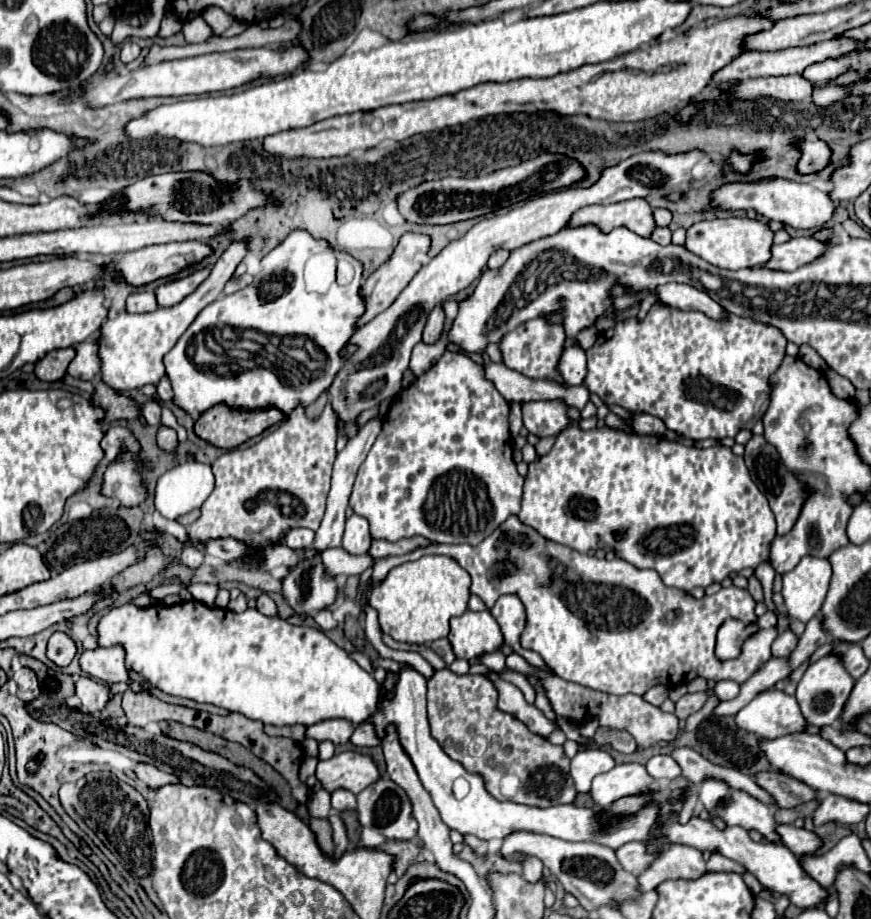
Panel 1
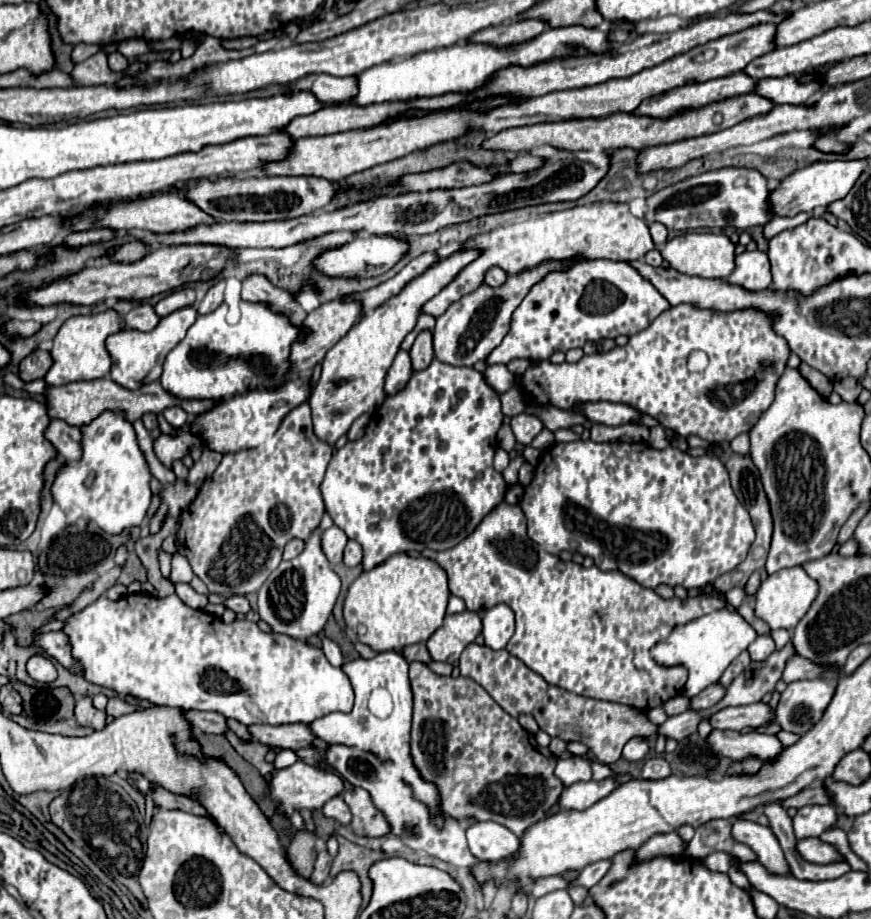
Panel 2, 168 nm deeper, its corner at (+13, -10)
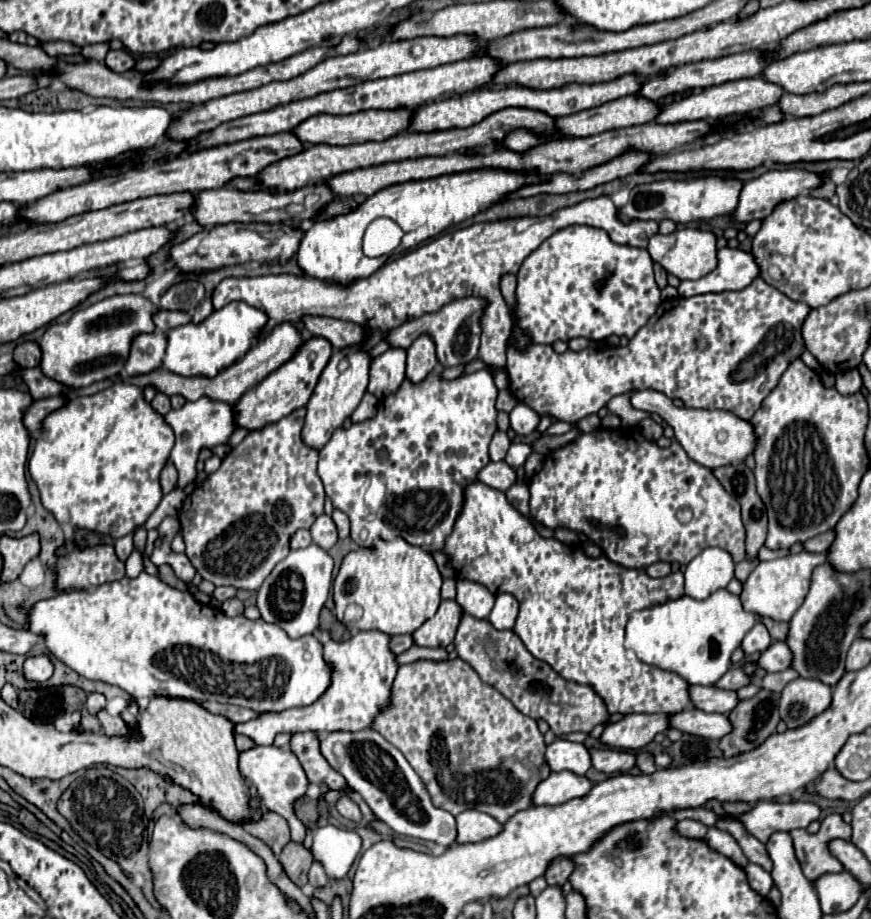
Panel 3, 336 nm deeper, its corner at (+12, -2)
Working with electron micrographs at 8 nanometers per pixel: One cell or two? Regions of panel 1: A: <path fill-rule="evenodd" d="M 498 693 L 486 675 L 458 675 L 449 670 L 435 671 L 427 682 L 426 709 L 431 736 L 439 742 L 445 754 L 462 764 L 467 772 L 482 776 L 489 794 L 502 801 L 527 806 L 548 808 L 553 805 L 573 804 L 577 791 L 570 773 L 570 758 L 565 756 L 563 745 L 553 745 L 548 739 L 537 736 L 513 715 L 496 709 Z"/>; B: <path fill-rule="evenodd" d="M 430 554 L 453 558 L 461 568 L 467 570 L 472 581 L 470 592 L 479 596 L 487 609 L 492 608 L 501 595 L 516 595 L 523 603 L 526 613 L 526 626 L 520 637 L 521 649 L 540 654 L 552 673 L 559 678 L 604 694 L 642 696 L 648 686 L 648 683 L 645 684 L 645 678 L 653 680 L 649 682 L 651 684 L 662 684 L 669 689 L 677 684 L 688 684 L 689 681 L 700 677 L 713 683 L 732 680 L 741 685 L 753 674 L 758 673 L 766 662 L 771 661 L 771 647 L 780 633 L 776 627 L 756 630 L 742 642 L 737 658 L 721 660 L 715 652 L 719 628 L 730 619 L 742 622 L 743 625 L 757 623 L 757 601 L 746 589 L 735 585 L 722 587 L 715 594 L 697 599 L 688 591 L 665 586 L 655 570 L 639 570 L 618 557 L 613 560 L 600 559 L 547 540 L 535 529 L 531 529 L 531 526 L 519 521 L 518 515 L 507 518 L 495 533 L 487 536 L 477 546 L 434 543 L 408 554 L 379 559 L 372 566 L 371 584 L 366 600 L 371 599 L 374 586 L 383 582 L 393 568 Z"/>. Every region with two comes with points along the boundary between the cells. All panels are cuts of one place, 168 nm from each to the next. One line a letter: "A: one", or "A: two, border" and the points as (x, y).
A: one
B: one

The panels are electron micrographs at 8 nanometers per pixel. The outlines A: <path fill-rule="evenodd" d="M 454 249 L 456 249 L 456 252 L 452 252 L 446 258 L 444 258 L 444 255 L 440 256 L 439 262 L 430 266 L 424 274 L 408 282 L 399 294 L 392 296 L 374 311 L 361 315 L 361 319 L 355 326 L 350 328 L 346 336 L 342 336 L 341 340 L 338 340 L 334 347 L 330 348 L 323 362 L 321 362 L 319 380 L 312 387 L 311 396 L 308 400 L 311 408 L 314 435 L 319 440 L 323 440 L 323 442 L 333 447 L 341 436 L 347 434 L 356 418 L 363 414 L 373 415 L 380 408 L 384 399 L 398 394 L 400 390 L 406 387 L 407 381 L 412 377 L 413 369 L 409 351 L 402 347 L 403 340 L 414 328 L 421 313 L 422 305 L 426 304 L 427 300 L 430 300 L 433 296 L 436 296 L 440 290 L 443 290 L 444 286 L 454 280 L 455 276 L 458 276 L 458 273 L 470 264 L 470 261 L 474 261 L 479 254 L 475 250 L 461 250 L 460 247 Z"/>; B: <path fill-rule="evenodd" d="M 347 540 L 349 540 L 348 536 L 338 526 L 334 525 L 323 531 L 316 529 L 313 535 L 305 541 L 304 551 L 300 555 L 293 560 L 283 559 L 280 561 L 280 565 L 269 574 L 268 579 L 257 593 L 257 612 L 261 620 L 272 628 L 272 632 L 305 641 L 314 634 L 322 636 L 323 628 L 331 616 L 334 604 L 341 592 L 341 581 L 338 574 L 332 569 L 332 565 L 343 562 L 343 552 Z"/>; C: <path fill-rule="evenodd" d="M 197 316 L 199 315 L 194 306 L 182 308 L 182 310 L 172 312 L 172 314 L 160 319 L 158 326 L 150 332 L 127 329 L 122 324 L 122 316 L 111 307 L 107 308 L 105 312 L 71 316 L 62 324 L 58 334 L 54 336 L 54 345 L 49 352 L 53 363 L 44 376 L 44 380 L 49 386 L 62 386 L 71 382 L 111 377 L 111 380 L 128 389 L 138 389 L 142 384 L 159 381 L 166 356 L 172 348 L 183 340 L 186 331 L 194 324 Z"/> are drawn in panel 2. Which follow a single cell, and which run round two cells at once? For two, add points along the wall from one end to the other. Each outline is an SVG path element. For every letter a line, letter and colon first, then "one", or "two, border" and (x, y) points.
A: two, border (402, 347), (393, 357), (383, 377), (382, 387), (386, 397)
B: two, border (321, 531), (319, 537), (321, 551), (331, 565)
C: two, border (126, 328), (112, 333), (104, 342), (111, 360), (109, 376)

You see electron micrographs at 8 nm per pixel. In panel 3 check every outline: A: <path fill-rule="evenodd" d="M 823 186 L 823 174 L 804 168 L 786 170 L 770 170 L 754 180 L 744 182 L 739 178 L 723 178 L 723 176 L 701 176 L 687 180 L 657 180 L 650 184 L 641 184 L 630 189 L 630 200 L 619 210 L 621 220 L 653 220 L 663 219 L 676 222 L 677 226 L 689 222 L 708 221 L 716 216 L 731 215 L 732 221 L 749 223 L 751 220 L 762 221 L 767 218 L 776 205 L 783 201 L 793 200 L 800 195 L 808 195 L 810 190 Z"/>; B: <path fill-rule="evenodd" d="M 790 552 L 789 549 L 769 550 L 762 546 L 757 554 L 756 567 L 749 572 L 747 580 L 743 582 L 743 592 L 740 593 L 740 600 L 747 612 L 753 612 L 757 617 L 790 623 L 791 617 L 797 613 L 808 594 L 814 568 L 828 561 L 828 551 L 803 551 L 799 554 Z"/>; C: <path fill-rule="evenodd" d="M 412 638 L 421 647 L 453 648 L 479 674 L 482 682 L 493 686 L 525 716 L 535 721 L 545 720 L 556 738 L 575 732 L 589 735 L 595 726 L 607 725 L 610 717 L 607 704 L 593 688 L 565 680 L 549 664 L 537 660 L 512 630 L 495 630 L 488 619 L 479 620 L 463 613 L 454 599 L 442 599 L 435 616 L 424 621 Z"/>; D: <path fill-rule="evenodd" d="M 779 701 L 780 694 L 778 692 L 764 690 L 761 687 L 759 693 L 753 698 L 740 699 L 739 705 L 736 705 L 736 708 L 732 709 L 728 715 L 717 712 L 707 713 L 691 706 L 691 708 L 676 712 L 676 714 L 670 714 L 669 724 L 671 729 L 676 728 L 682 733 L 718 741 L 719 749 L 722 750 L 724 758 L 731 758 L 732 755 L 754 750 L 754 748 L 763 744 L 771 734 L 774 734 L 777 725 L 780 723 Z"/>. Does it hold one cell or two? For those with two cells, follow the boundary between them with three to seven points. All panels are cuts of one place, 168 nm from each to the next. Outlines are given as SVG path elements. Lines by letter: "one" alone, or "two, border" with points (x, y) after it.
A: two, border (746, 183), (740, 190), (738, 203), (731, 215)
B: two, border (790, 554), (774, 558), (758, 561)
C: two, border (463, 613), (450, 645), (451, 647)
D: two, border (728, 714), (728, 719), (732, 725), (731, 731), (717, 740)

